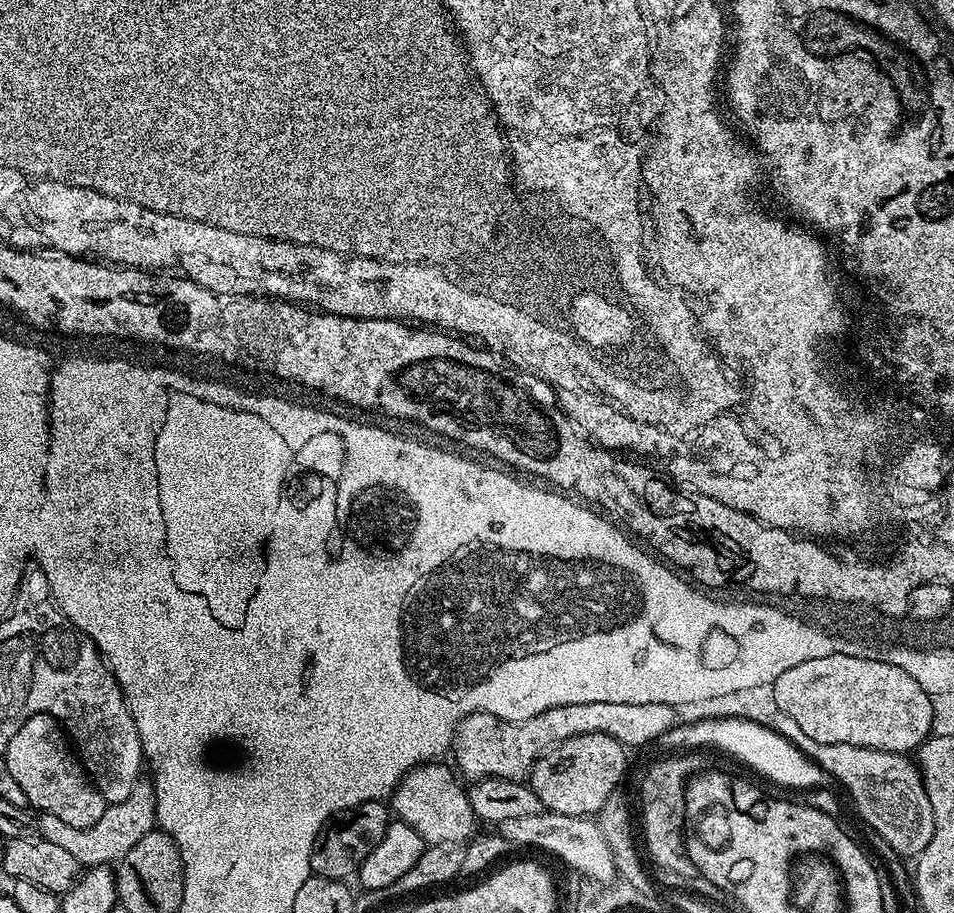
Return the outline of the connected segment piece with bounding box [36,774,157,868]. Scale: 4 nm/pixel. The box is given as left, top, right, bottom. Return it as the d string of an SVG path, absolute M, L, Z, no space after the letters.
M141 774L134 782L128 798L123 802L108 805L106 813L88 828L71 827L54 815L41 813L36 820L37 833L48 842L64 847L82 866L101 867L117 863L131 847L155 829L157 796L151 777Z

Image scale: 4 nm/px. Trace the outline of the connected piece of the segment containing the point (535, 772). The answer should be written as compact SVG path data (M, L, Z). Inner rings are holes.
M578 734L549 748L532 768L530 786L545 809L567 816L595 817L603 803L621 787L628 768L625 745L608 734Z

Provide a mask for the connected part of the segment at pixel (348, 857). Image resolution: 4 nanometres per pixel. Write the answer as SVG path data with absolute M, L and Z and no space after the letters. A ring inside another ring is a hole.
M382 800L362 802L358 806L337 812L316 835L310 854L313 873L331 880L347 881L348 876L355 877L359 873L362 862L370 854L370 850L374 850L374 846L382 842L389 823L390 808Z

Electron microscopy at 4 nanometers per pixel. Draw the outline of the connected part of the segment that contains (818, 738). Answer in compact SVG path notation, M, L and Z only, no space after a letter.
M826 654L822 658L810 658L810 662L798 662L798 666L790 666L786 674L778 674L771 686L778 710L782 710L782 714L790 714L802 734L814 742L912 754L934 732L933 697L922 690L922 686L918 686L918 682L910 678L906 670L893 662L854 658L850 654Z

